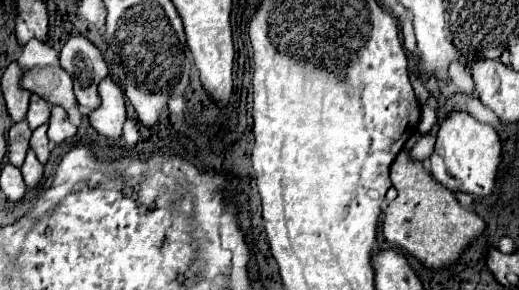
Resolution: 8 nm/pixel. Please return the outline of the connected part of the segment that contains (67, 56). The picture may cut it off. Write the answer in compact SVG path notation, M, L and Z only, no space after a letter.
M72 36L60 52L60 66L74 80L78 104L86 110L96 110L100 106L98 84L108 76L102 52L84 36Z

